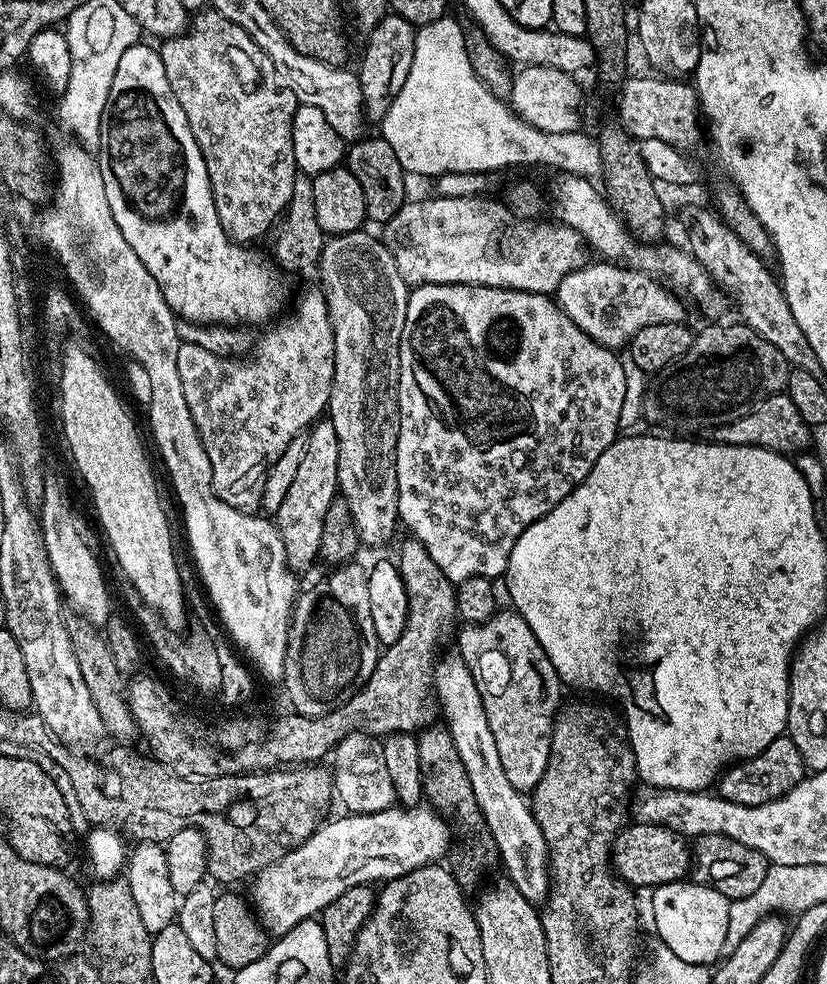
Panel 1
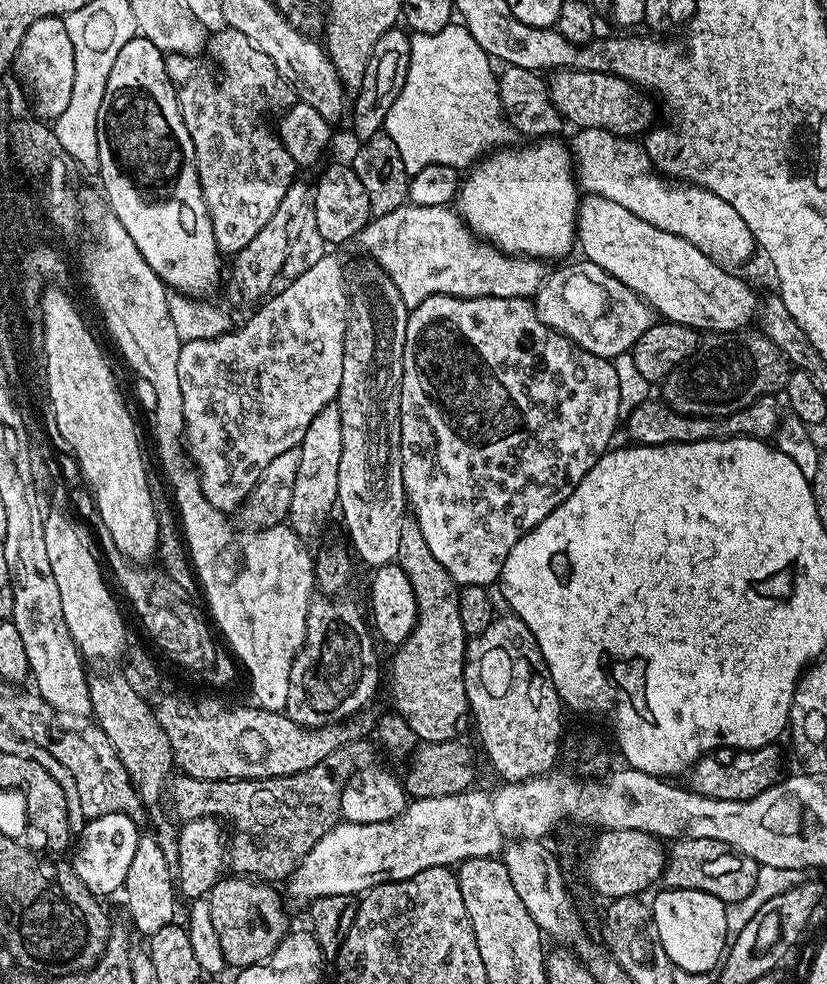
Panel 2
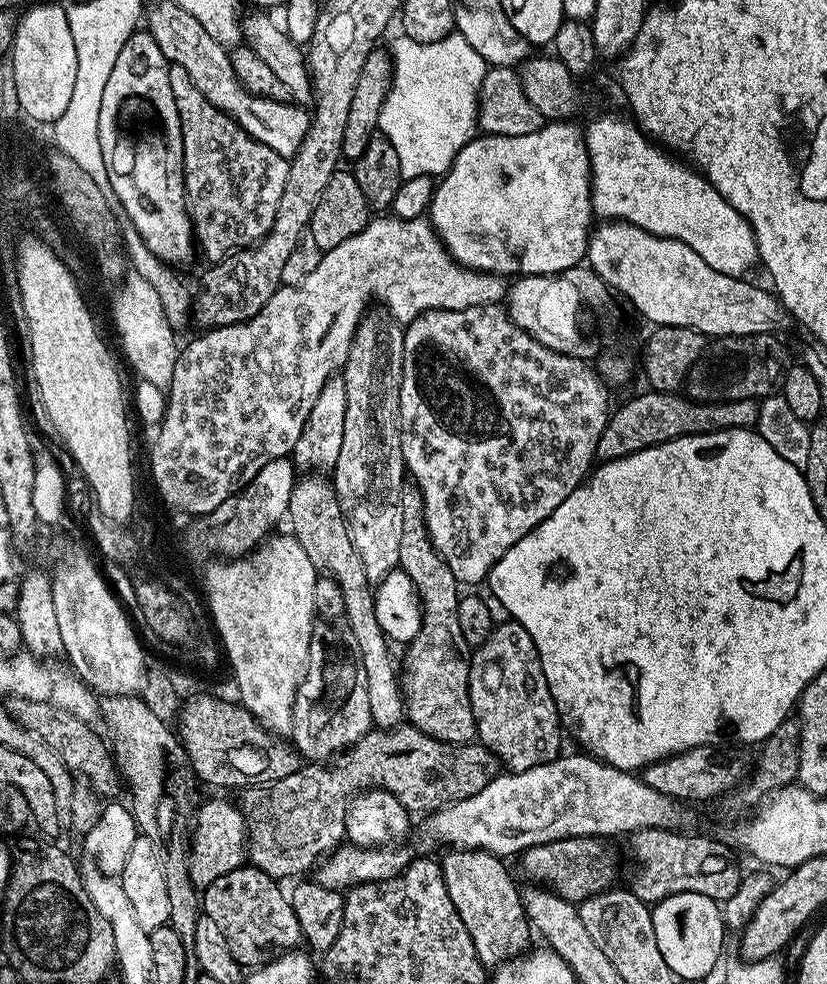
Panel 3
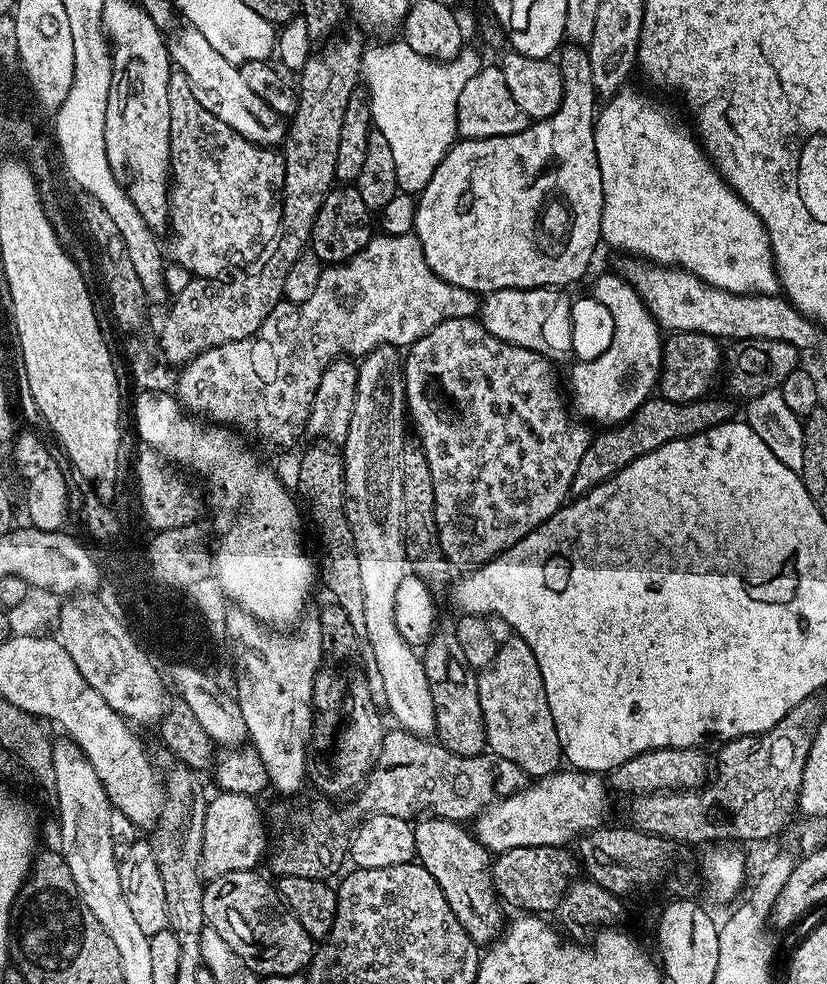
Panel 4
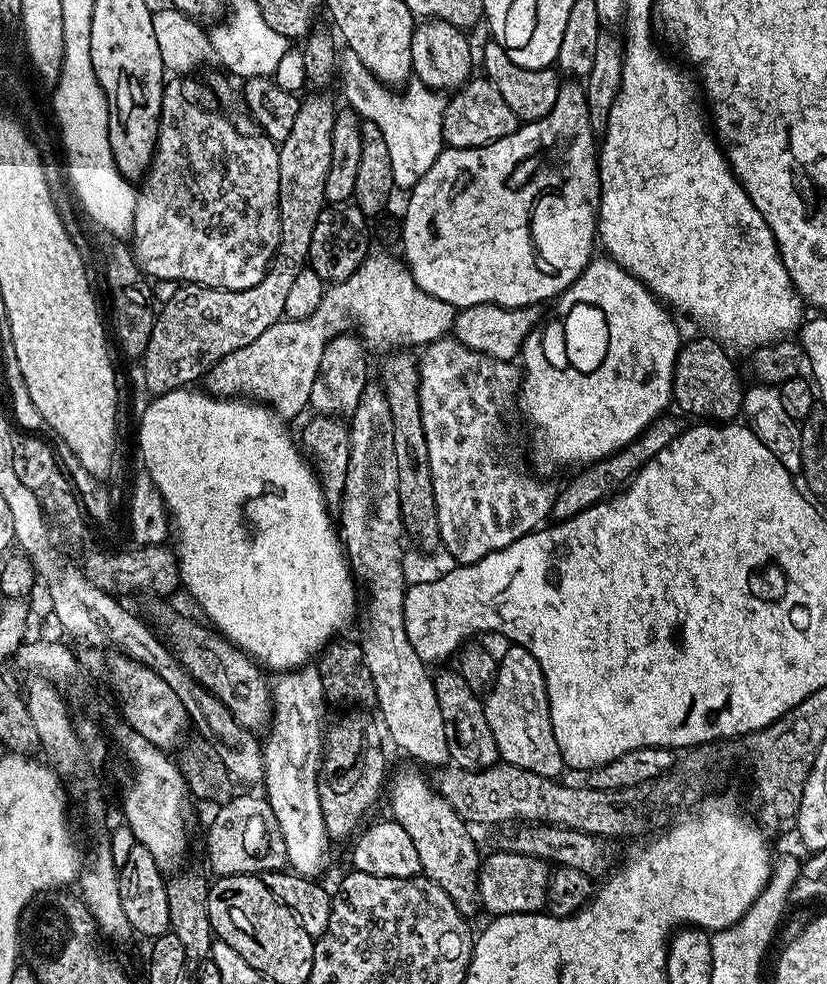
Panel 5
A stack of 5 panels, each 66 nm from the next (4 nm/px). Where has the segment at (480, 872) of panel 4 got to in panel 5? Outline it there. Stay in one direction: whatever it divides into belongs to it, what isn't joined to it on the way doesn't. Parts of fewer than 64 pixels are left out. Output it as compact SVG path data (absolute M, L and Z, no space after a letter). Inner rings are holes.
M404 768L390 780L392 788L391 817L399 822L406 830L406 834L413 839L414 848L418 853L420 868L423 875L433 880L458 906L465 918L472 918L478 912L478 874L482 863L482 854L479 853L468 822L442 798L435 787L420 772L412 768Z

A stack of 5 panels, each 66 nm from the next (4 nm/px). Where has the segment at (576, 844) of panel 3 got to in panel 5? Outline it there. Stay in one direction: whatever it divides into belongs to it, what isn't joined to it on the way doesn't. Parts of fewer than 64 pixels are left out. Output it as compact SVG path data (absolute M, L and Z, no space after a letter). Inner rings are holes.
M495 850L483 857L478 874L478 904L493 917L523 912L540 912L548 902L548 877L550 868L538 857Z

